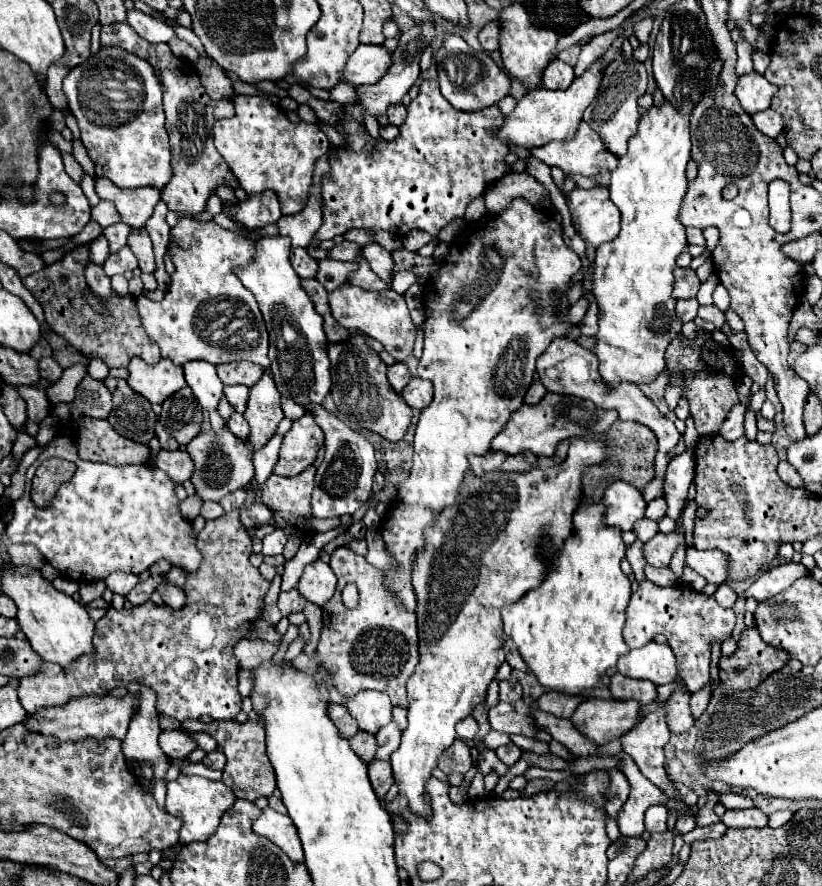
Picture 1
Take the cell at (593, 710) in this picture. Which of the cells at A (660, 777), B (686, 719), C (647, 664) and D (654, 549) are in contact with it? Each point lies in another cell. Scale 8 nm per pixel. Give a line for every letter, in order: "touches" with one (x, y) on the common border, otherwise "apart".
A: touches (631, 727)
B: apart
C: apart
D: apart

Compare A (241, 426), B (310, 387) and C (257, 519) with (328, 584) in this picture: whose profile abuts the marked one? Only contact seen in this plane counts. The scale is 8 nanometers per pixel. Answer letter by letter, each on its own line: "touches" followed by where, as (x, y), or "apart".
A: apart
B: apart
C: apart

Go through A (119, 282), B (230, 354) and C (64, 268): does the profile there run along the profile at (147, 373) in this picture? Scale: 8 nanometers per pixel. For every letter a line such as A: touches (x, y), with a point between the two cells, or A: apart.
A: apart
B: touches (172, 361)
C: touches (144, 360)

